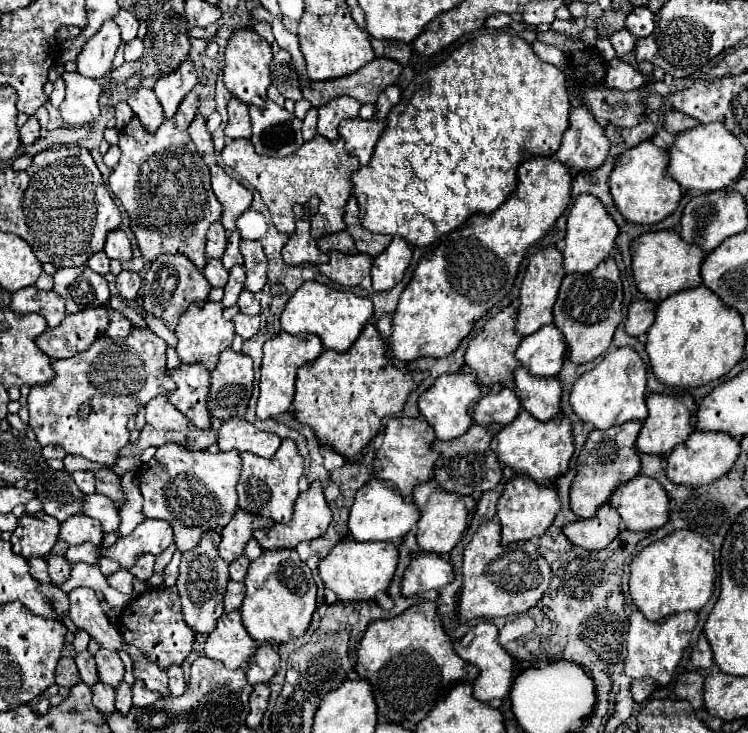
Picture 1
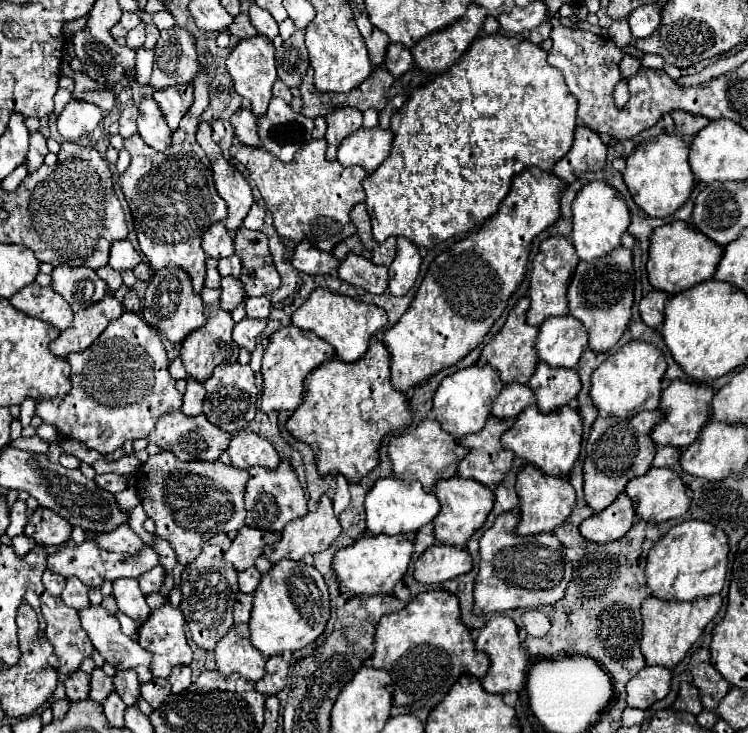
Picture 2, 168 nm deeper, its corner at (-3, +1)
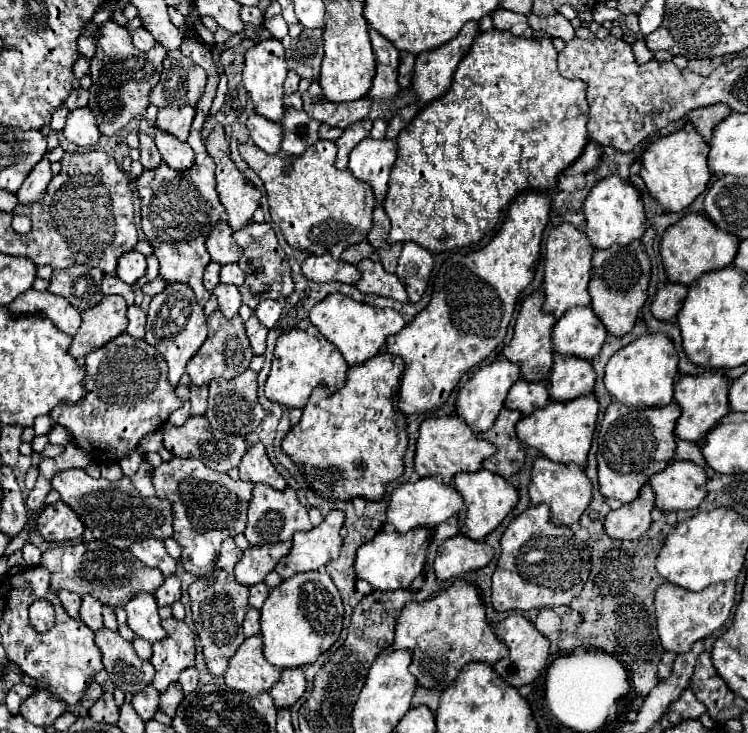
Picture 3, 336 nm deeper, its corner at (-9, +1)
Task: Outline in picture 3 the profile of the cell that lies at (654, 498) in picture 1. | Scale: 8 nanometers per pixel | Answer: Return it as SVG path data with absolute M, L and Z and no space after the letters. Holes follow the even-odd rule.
M674 460L666 470L650 478L650 486L656 494L656 506L664 512L692 510L706 496L706 472L694 462Z

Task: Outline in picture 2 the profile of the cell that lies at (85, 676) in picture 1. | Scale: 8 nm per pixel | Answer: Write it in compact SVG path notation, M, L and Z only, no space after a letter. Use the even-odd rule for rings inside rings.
M94 668L90 674L90 698L102 704L112 688L112 678L102 668Z

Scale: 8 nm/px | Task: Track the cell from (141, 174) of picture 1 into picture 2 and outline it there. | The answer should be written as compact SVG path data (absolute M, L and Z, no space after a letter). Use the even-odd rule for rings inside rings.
M204 76L194 78L194 102L184 114L178 130L172 132L172 146L158 152L134 134L124 140L124 148L130 152L132 162L124 174L120 174L120 188L132 210L136 236L140 250L146 254L154 270L168 264L184 268L194 284L194 292L204 288L206 254L200 248L202 234L218 220L226 218L226 204L218 196L212 182L210 160L196 142L196 126L200 114L208 106L208 84Z

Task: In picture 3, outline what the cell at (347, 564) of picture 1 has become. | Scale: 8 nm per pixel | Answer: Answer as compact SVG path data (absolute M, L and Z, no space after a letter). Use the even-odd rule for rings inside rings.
M380 530L374 540L366 542L358 554L356 554L356 576L370 582L374 590L398 590L398 588L410 588L412 580L424 570L426 562L426 552L430 546L430 530L408 530L408 534L400 534L396 530Z

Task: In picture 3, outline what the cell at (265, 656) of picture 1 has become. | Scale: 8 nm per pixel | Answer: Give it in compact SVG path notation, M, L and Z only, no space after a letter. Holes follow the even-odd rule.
M300 668L284 670L282 678L272 686L270 696L274 698L278 708L288 708L296 704L306 692L306 678Z

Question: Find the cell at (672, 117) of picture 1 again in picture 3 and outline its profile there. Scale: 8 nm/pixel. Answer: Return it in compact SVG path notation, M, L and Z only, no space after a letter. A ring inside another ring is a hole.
M712 104L712 106L704 106L704 108L696 108L688 114L688 120L698 128L700 134L704 134L704 140L708 142L708 138L712 138L712 130L716 124L720 124L726 116L730 116L732 110L728 106L722 104Z

